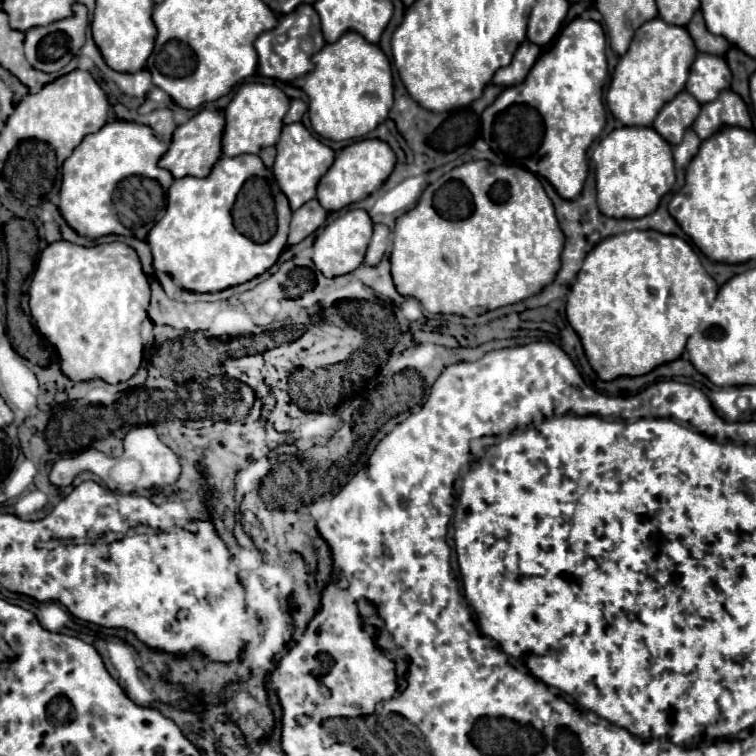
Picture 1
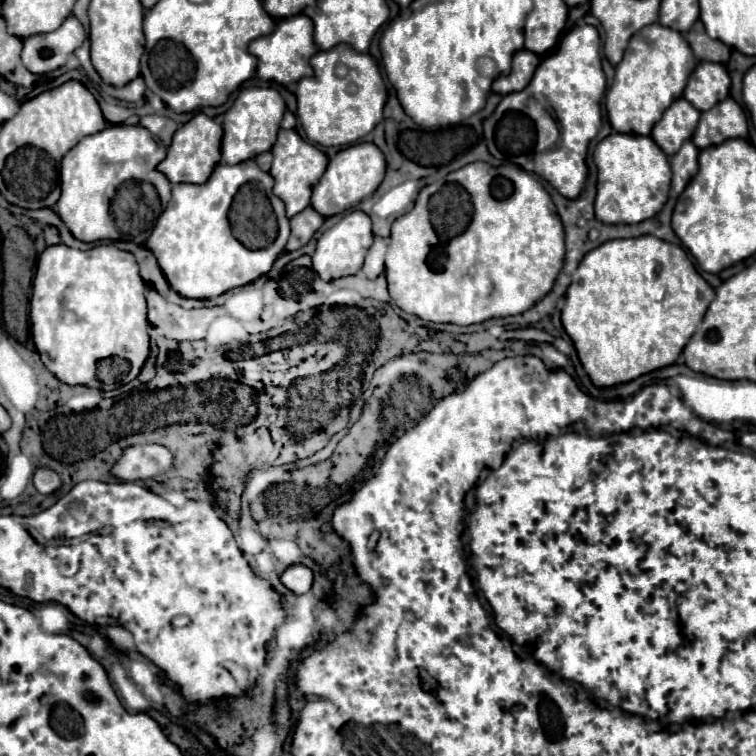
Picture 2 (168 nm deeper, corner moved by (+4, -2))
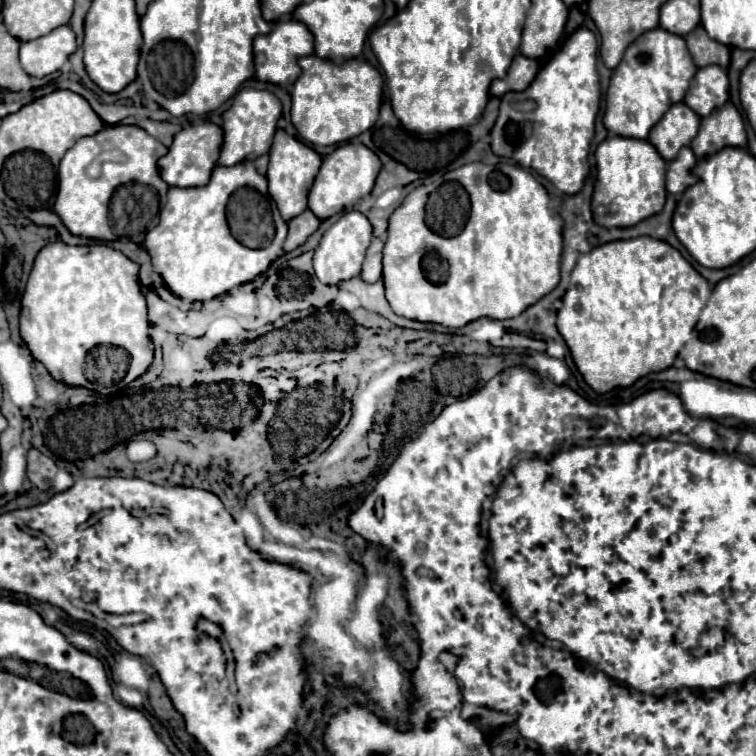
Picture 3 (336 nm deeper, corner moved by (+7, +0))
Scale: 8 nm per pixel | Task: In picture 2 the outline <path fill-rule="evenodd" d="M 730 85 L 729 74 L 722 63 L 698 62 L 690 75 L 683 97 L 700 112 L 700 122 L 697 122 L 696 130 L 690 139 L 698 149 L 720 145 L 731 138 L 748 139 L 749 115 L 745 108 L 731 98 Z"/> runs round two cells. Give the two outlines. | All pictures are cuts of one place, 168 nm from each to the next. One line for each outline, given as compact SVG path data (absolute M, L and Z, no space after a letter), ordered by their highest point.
M698 62L686 83L683 97L699 112L730 96L731 80L722 63Z
M728 96L716 106L700 112L700 122L690 141L698 149L705 149L720 145L726 139L748 139L748 120L745 108Z

